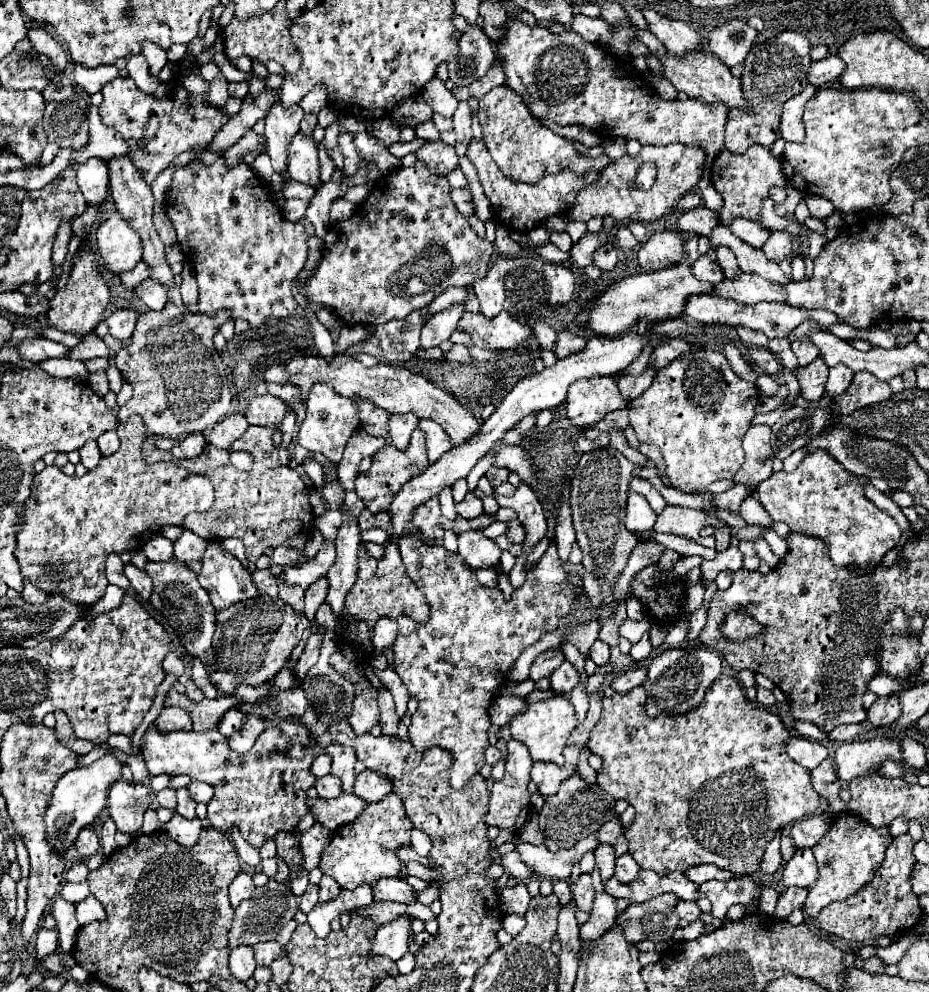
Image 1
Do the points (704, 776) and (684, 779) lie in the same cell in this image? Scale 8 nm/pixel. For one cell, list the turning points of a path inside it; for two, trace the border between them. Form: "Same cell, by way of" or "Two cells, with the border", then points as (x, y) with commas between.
Same cell, by way of (694, 772)

